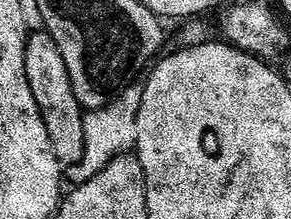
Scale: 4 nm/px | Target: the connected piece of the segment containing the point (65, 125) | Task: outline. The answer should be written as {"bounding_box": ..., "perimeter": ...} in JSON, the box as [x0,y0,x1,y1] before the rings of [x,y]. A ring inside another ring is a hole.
{"bounding_box":[26,31,86,169],"perimeter":[[[34,31],[28,36],[26,81],[30,81],[30,93],[34,93],[34,101],[38,101],[42,121],[46,121],[46,133],[50,133],[50,145],[54,145],[58,161],[68,169],[77,167],[86,153],[86,112],[80,106],[78,97],[74,97],[74,85],[66,70],[66,61],[62,61],[62,53],[58,45],[54,45],[54,37],[50,37],[48,31]]]}

